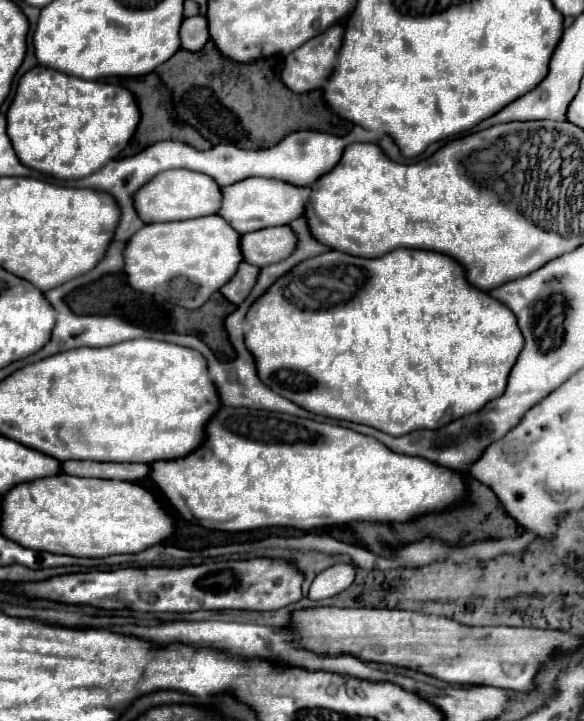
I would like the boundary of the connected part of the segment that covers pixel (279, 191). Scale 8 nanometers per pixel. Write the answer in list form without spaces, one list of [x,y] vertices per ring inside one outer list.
[[[245,178],[233,186],[223,188],[223,206],[219,216],[223,216],[239,234],[263,230],[269,226],[283,226],[305,214],[309,190],[309,186],[293,186],[275,178]]]

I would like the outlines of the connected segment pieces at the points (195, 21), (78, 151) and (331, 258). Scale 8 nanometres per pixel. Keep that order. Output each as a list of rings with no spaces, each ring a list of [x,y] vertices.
[[[205,16],[185,18],[181,24],[181,48],[197,52],[209,42],[209,22]]]
[[[35,66],[19,80],[7,112],[7,134],[25,166],[57,180],[79,180],[117,158],[127,148],[139,122],[141,110],[131,90]]]
[[[397,248],[381,258],[359,258],[359,256],[331,250],[331,252],[325,252],[321,256],[301,262],[291,272],[281,276],[263,294],[263,298],[259,298],[251,306],[251,312],[247,316],[245,342],[247,342],[247,348],[255,356],[259,378],[279,396],[295,402],[297,406],[309,412],[337,418],[337,420],[367,424],[391,436],[405,436],[415,430],[437,430],[437,426],[445,426],[457,418],[473,414],[481,410],[481,406],[491,402],[493,398],[499,398],[505,392],[509,372],[515,366],[521,354],[519,350],[525,344],[517,318],[507,310],[503,302],[497,302],[487,292],[481,292],[479,288],[475,288],[467,280],[465,268],[457,260],[453,260],[447,254],[433,252],[433,250],[427,252],[427,250],[407,250],[407,248]]]

